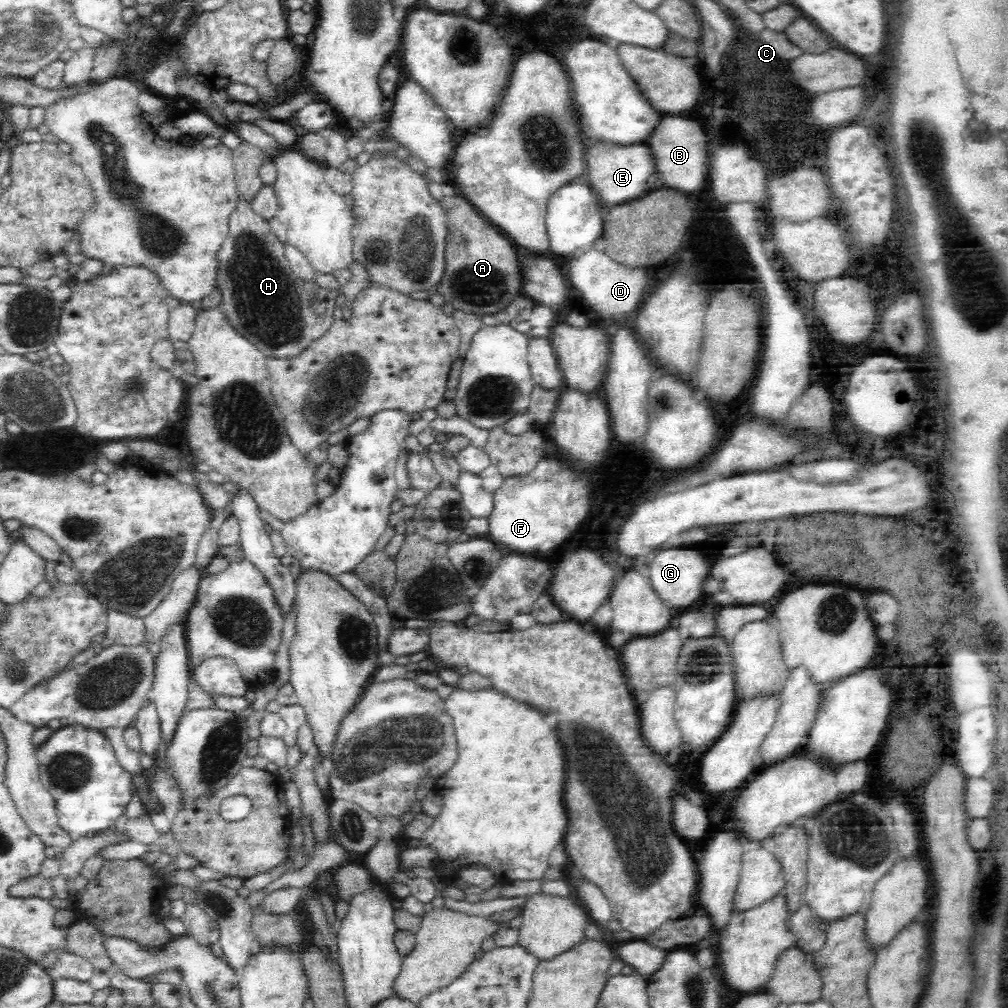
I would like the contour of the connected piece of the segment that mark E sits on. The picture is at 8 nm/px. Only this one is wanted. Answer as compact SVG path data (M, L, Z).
M596 144L588 148L585 154L585 172L588 185L591 187L600 203L610 206L624 204L628 200L644 196L648 188L648 178L655 174L654 155L644 144L632 146L616 146L616 144Z

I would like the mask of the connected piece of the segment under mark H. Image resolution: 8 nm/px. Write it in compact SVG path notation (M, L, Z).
M239 200L238 208L230 214L230 242L222 242L216 261L216 286L220 291L218 311L226 317L230 327L251 342L267 358L286 358L304 350L334 322L336 295L341 289L320 288L315 282L299 278L290 267L285 256L285 247L273 234L270 224L253 211L248 202Z

